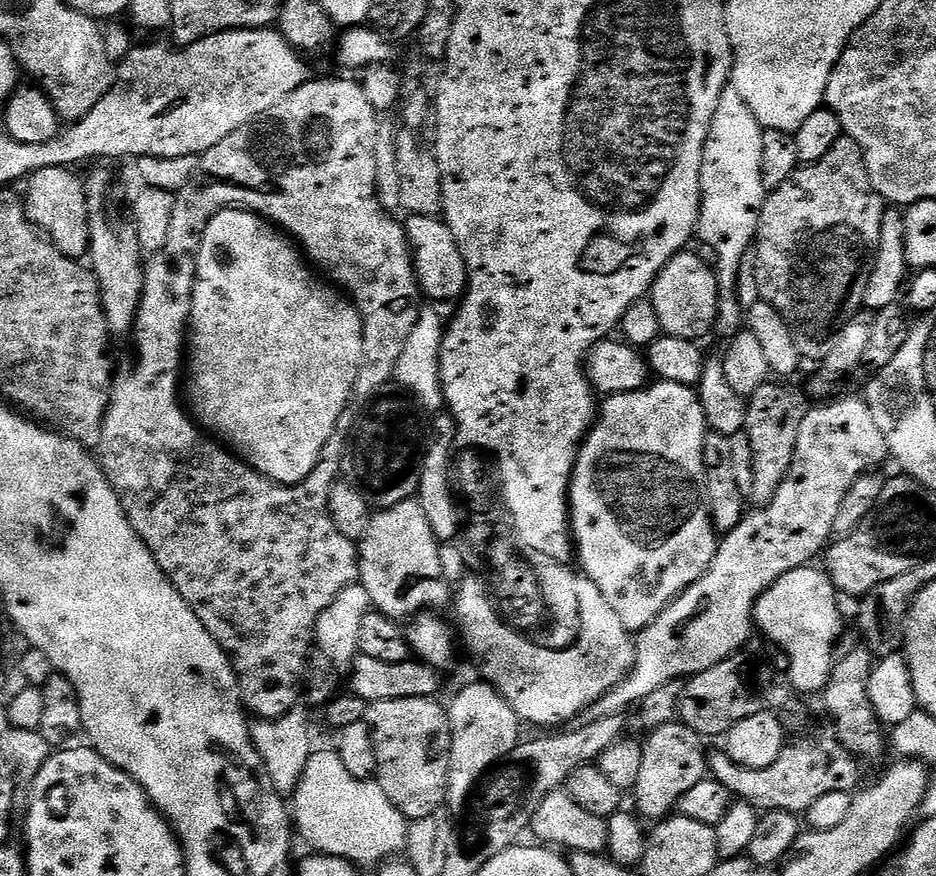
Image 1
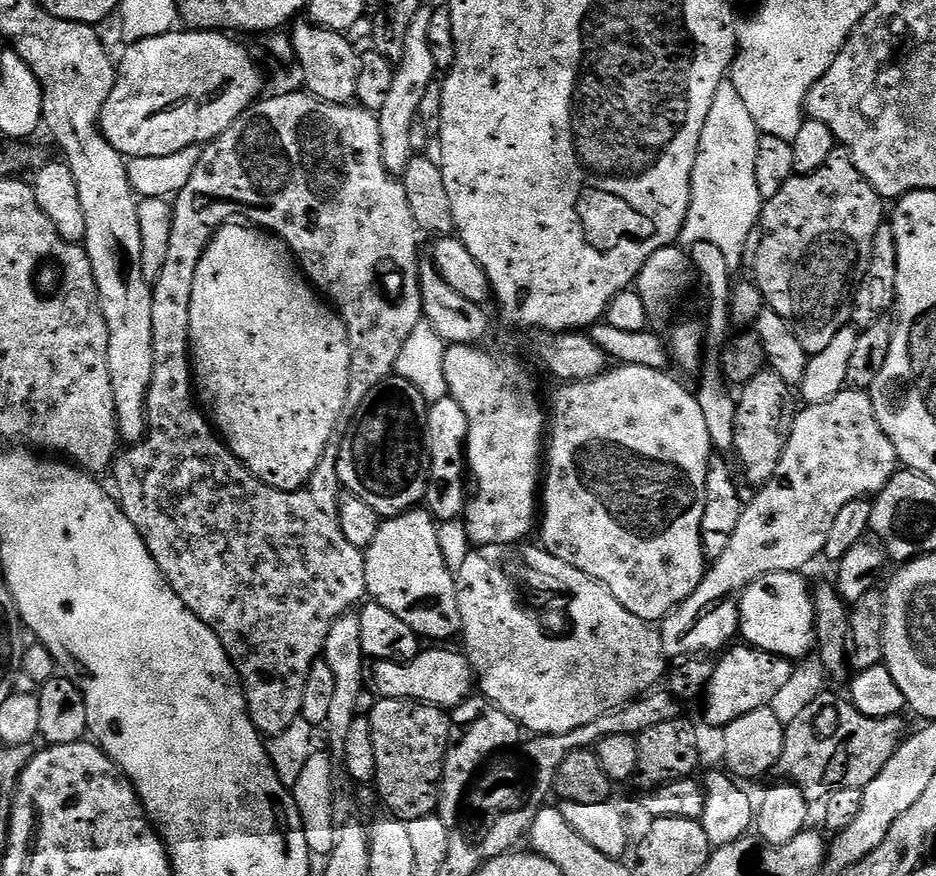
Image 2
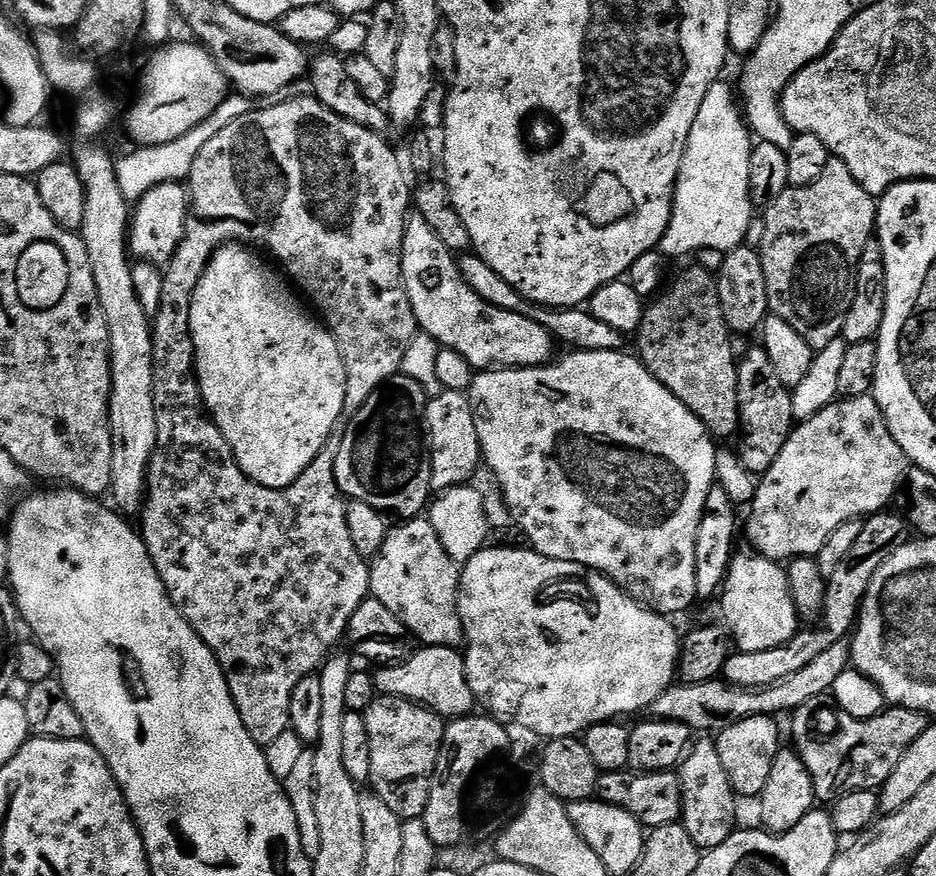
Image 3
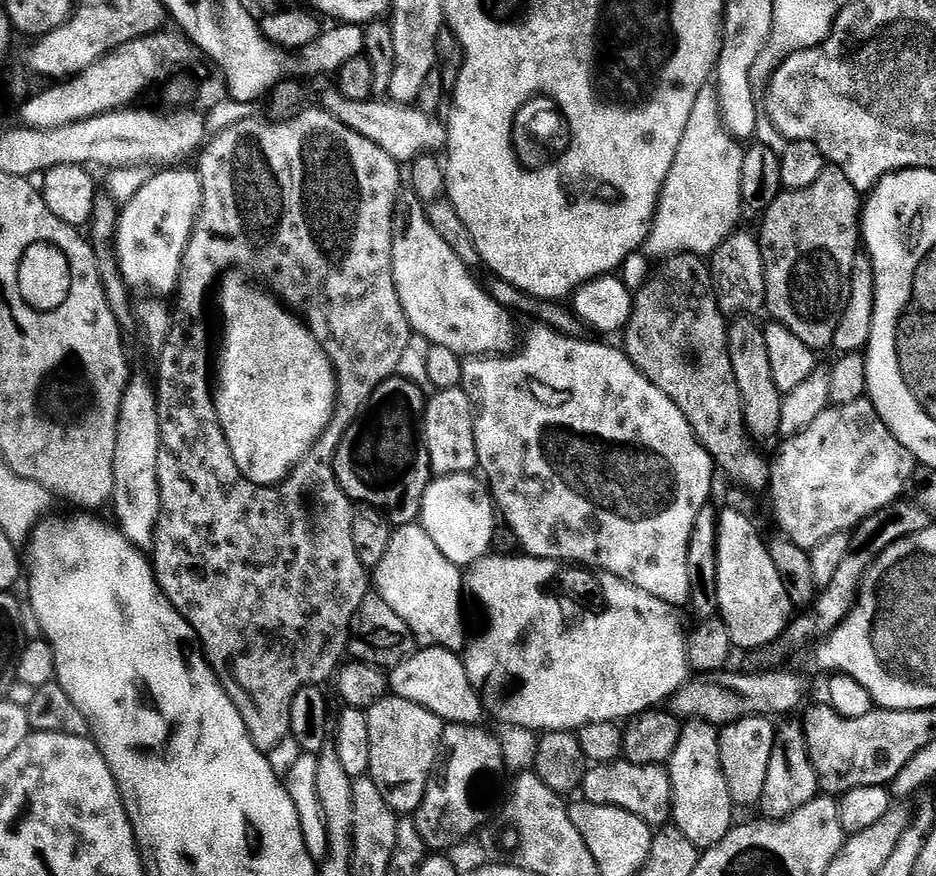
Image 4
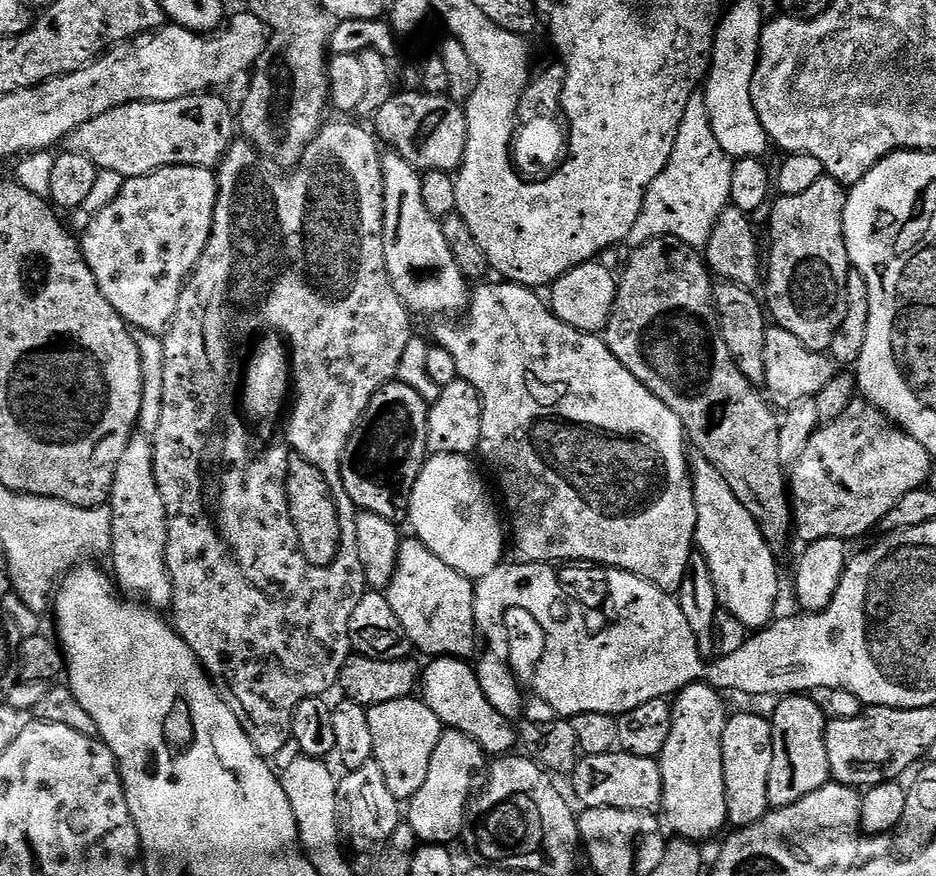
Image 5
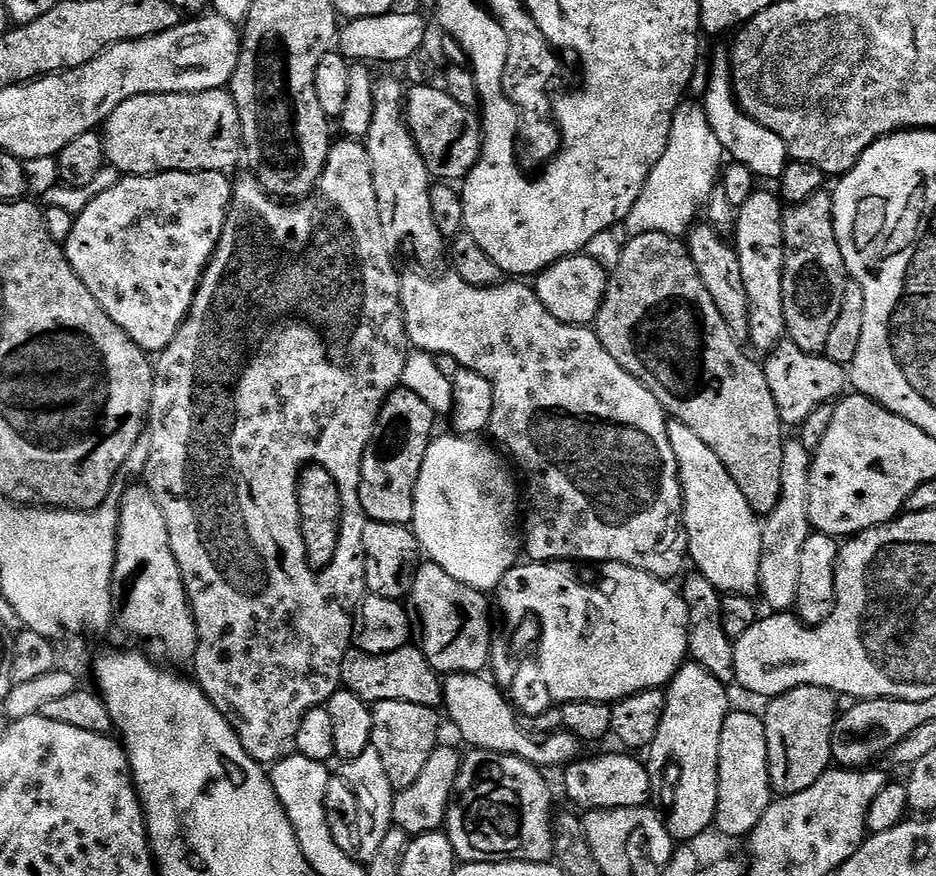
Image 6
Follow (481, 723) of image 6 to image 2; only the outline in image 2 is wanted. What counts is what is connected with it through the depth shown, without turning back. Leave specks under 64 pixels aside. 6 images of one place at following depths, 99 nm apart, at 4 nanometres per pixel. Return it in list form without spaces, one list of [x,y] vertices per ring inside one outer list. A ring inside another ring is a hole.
[[[432,646],[429,652],[420,650],[413,660],[396,663],[390,660],[371,661],[366,676],[371,691],[382,700],[419,700],[421,704],[433,704],[435,708],[451,710],[469,699],[474,688],[474,673],[467,656],[459,651],[447,652],[447,647]]]

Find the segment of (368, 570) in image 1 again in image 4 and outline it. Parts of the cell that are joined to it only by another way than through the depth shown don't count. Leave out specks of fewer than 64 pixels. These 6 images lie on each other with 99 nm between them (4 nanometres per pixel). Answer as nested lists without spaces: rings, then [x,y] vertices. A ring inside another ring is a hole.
[[[419,522],[399,525],[393,531],[390,546],[374,569],[374,592],[410,626],[420,648],[445,648],[457,654],[465,651],[470,636],[464,633],[464,616],[460,613],[460,603],[466,600],[461,565],[450,562],[434,546],[434,538]]]

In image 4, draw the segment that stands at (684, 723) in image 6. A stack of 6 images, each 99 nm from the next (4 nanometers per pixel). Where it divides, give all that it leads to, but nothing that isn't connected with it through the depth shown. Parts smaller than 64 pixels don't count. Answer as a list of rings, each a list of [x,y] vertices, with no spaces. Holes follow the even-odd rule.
[[[689,719],[680,729],[674,754],[666,767],[672,783],[671,823],[682,830],[682,834],[686,834],[696,848],[713,848],[734,827],[734,805],[730,798],[730,786],[726,786],[726,774],[722,770],[718,728],[704,720]]]

